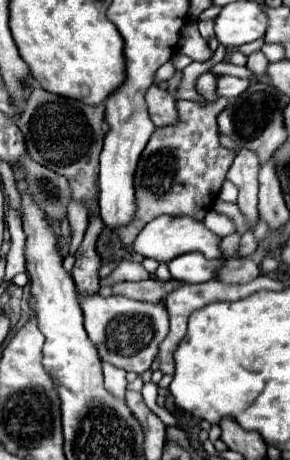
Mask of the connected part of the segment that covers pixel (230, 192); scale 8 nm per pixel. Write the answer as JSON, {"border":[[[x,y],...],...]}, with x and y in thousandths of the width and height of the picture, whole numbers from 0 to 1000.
{"border":[[[776,391],[776,400],[769,400],[769,409],[762,409],[762,417],[755,417],[755,430],[762,435],[776,435],[776,439],[810,439],[817,435],[817,404],[803,400],[803,396],[790,396],[790,391]]]}

